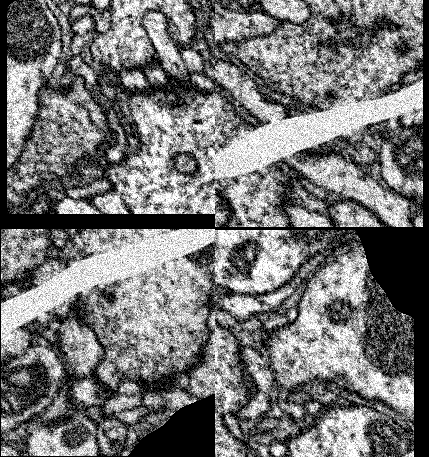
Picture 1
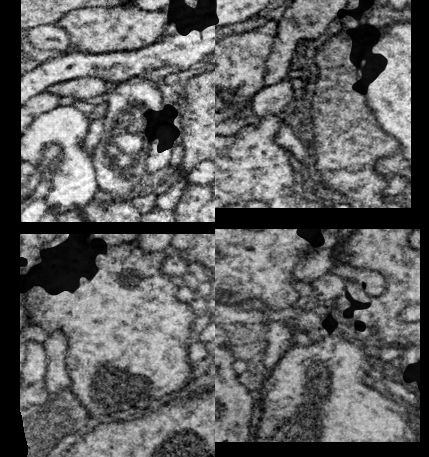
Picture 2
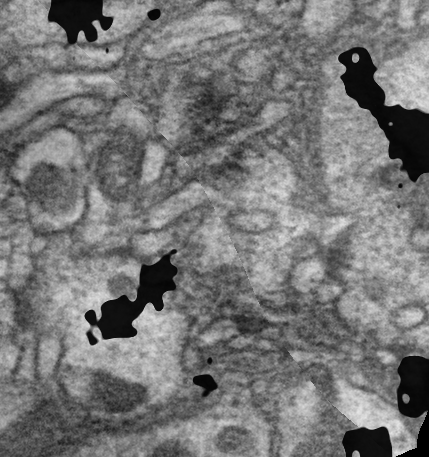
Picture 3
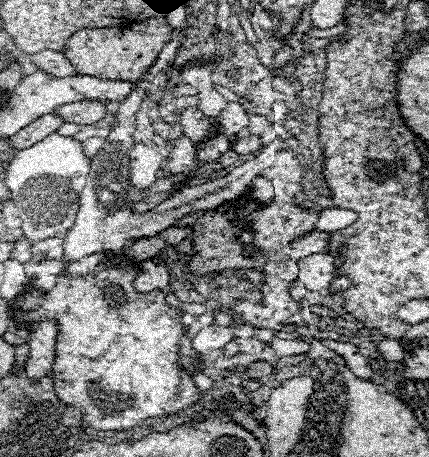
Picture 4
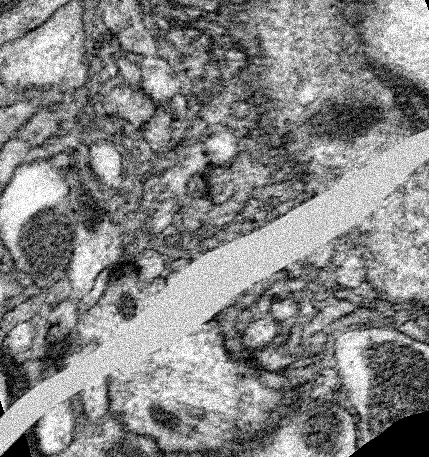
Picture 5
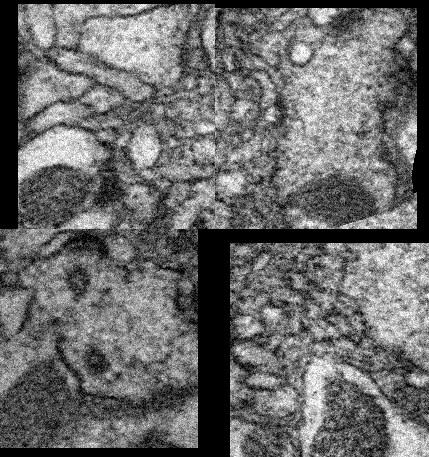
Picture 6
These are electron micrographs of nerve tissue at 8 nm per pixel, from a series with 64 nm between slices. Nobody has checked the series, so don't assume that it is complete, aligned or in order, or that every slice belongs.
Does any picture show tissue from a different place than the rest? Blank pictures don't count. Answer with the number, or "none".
none

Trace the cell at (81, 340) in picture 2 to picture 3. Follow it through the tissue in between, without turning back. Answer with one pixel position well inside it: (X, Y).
(125, 342)

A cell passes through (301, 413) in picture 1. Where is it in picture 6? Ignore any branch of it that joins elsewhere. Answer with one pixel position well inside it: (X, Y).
(245, 327)

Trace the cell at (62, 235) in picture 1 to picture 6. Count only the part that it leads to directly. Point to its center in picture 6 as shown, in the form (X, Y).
(118, 248)

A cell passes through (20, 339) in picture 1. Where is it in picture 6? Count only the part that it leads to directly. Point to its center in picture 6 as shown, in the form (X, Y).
(145, 145)

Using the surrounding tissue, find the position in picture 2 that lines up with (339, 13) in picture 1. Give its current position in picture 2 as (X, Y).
(234, 133)

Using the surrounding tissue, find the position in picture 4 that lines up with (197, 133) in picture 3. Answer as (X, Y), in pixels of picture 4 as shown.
(210, 165)

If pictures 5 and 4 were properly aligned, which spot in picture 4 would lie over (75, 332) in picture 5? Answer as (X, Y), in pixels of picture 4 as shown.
(50, 295)

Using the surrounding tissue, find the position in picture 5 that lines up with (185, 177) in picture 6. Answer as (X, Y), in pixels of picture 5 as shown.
(153, 173)

